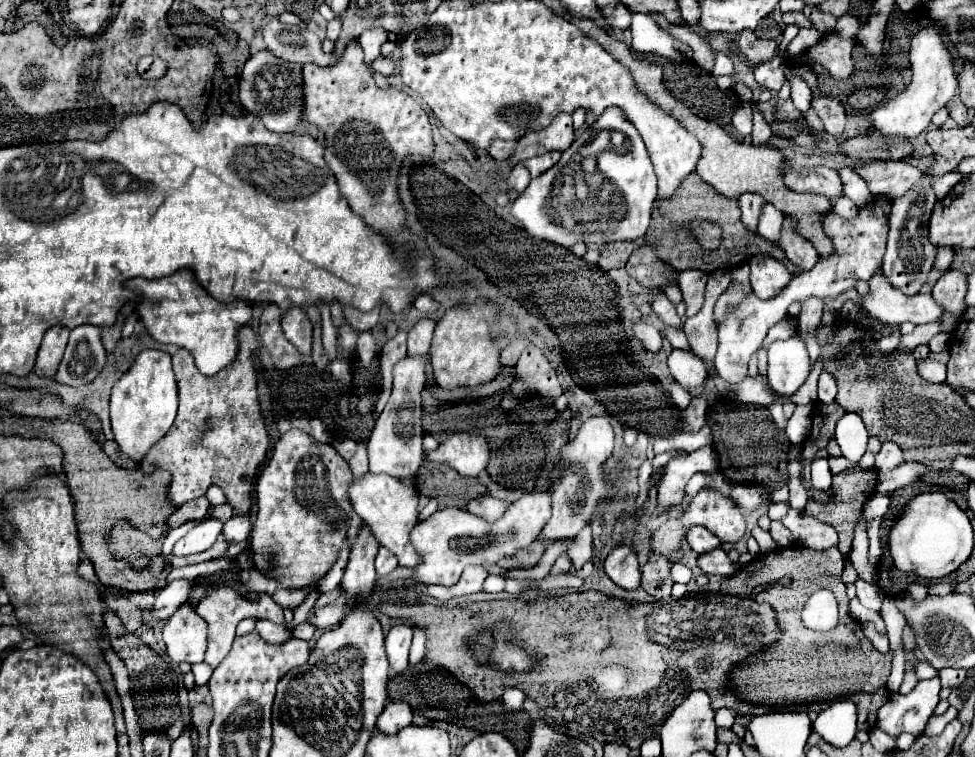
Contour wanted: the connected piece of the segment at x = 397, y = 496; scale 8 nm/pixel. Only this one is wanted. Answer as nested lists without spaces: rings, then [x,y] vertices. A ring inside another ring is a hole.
[[[363,474],[363,476],[353,476],[349,488],[349,502],[353,506],[353,510],[361,516],[361,520],[369,526],[371,534],[377,538],[379,544],[383,544],[387,550],[391,550],[401,566],[413,568],[419,564],[419,556],[413,550],[411,542],[409,542],[409,532],[411,528],[419,522],[417,518],[417,490],[403,486],[397,478],[389,476],[389,474]]]

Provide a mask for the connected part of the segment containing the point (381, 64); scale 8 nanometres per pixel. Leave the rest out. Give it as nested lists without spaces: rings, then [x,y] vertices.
[[[379,56],[379,58],[373,62],[373,70],[375,70],[375,72],[381,72],[381,74],[393,74],[395,64],[393,64],[393,60],[389,60],[389,58],[385,58],[385,56]]]

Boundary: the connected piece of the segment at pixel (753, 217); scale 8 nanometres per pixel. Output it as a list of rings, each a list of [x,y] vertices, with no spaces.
[[[741,194],[741,196],[737,198],[737,204],[739,204],[741,212],[743,212],[743,216],[741,216],[743,224],[745,224],[751,232],[755,232],[755,228],[757,228],[757,218],[759,218],[759,212],[761,212],[761,206],[763,206],[763,198],[757,196],[757,194]]]

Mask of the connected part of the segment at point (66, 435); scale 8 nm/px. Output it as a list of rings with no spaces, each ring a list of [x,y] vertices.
[[[23,418],[21,420],[21,434],[23,436],[41,436],[51,438],[55,444],[63,448],[65,456],[65,476],[71,490],[71,498],[75,504],[75,520],[77,520],[77,532],[79,532],[79,544],[81,554],[87,556],[97,572],[97,578],[105,586],[115,586],[121,590],[149,590],[149,588],[163,588],[167,572],[171,570],[171,564],[163,556],[155,556],[147,570],[141,574],[135,574],[121,558],[113,556],[105,546],[105,534],[109,528],[119,520],[127,518],[133,526],[141,528],[153,538],[165,536],[165,520],[175,510],[167,498],[167,484],[171,480],[171,474],[165,468],[157,468],[155,472],[147,474],[135,466],[133,470],[117,468],[109,456],[103,452],[99,442],[91,436],[91,432],[79,424],[79,422],[63,422],[63,420],[41,420],[41,418]]]

